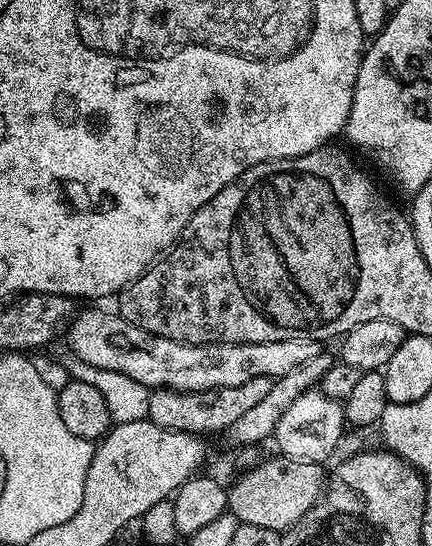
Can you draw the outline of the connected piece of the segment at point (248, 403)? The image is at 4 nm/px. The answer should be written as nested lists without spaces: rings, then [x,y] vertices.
[[[258,377],[249,379],[249,383],[241,383],[241,387],[228,389],[210,389],[205,393],[177,393],[171,389],[157,389],[149,395],[148,421],[157,427],[171,429],[174,433],[214,433],[219,435],[223,430],[236,422],[249,407],[254,407],[265,398],[272,385],[272,378]]]

